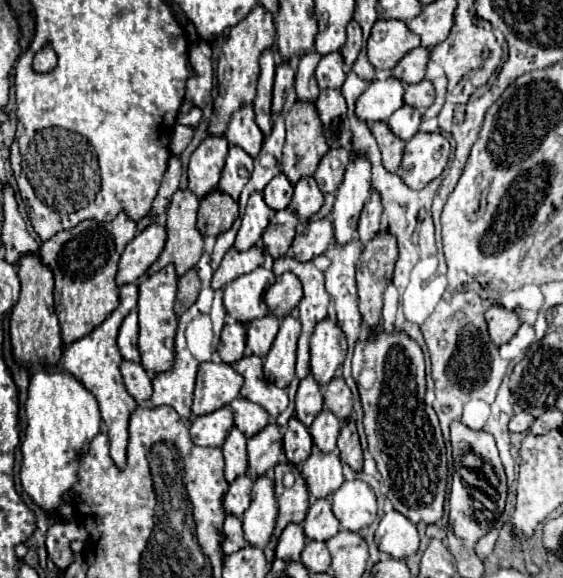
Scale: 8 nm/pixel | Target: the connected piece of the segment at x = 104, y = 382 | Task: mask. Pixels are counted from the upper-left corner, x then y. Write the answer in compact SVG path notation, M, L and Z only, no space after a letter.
M136 284L120 286L120 306L100 326L96 326L88 336L84 336L84 338L76 340L74 344L70 344L64 350L64 356L62 356L64 370L68 370L68 374L72 374L86 390L90 390L94 394L94 398L98 400L98 404L100 404L102 420L108 426L110 456L112 456L118 470L124 470L124 466L126 466L128 422L130 422L130 416L132 416L132 412L136 410L138 404L126 392L124 382L122 382L122 374L120 374L122 356L120 356L118 346L116 346L116 336L118 336L118 328L120 328L122 320L126 318L126 314L136 308L136 300L138 300L138 286Z

